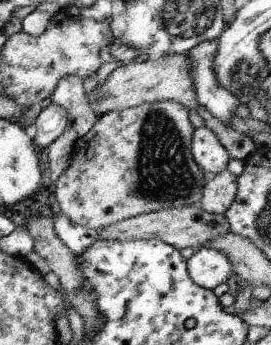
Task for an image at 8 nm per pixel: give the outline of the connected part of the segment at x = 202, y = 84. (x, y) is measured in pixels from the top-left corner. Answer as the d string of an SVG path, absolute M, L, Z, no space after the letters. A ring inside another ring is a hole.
M218 38L202 41L187 51L191 81L195 97L213 117L217 117L226 127L233 117L233 110L239 104L226 87L218 84L213 71L213 60L218 48Z

